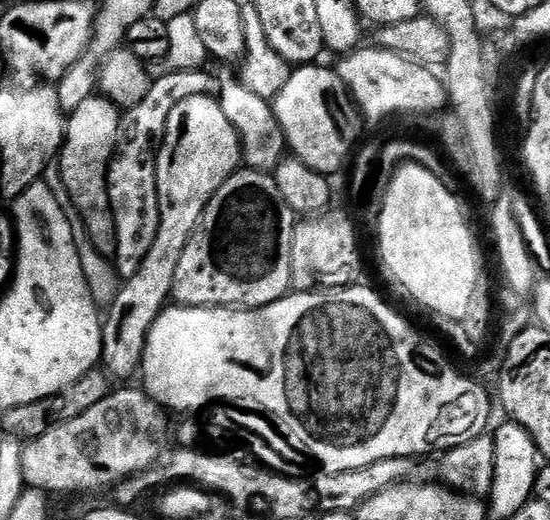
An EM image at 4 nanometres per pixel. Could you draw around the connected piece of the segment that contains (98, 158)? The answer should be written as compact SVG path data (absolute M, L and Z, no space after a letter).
M100 95L83 99L75 111L68 114L65 123L65 141L59 150L59 164L67 195L75 203L79 219L99 255L110 259L117 255L115 215L109 194L109 164L117 148L117 137L121 133L123 113L114 101Z

